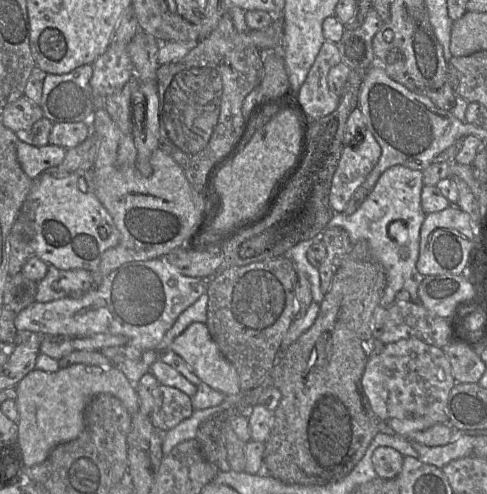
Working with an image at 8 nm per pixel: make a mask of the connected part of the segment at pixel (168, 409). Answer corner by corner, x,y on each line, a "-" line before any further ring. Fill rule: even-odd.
159,384
153,397
149,418
157,430
168,431
192,415
191,398
177,388

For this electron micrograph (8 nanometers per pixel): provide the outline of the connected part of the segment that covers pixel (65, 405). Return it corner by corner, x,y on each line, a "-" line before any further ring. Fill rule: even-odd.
72,364
66,368
59,368
56,372
35,368
24,376
16,387
15,402
19,413
17,442
26,467
42,463
58,444
76,439
85,428
88,404
100,393
117,397
130,415
139,411
139,397
135,386
115,367

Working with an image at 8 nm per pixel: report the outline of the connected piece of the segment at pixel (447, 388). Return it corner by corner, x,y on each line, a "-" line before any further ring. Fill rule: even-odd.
411,337
385,344
379,354
370,356
361,384
373,412
381,421
422,417
447,423
446,402
456,381
450,361
441,348

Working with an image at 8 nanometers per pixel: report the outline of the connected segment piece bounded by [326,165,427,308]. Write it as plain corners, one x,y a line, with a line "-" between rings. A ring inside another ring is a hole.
402,165
392,166
382,173
374,188
353,214
345,215
335,212
326,227
344,229
351,241
365,240
368,242
373,256
386,271
387,284
379,303
385,308
395,302
396,294
403,289
409,293
411,301
418,301
418,287
425,277
416,268
419,256
420,229
427,215
421,207
423,186
422,171
412,170
-
396,220
404,221
408,228
405,257
400,255
399,243
388,232
389,225

